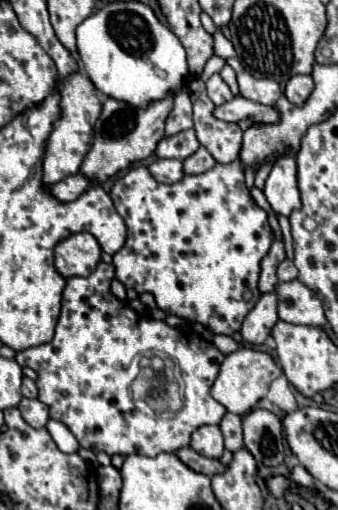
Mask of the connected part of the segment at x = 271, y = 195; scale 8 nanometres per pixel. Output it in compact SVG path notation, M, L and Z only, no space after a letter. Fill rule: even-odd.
M280 157L264 185L264 195L276 215L290 217L294 209L300 209L300 191L296 183L296 161L294 157Z

